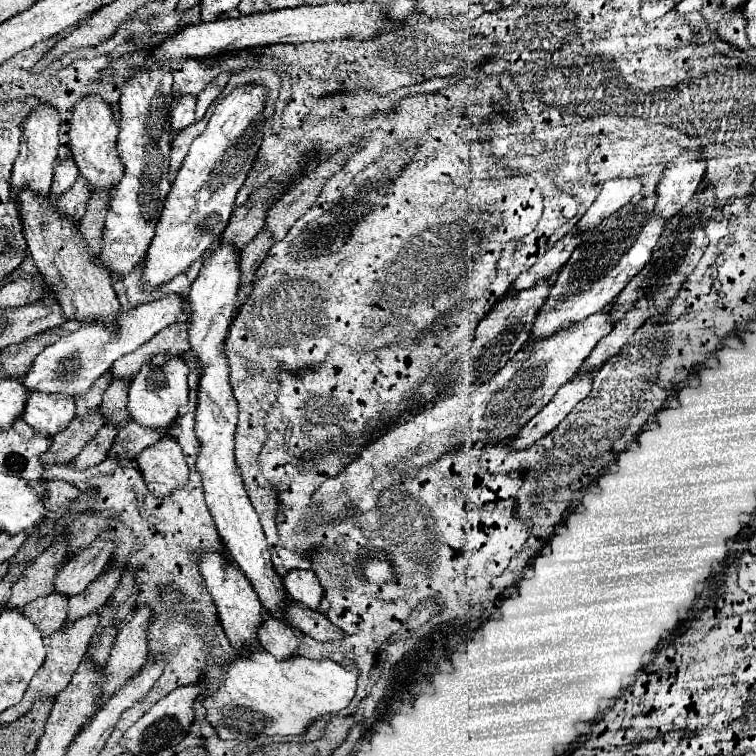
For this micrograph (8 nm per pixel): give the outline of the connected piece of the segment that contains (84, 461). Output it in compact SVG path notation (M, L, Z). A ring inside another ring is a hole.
M103 425L103 429L99 429L97 437L93 437L93 441L75 457L75 467L83 469L83 467L93 467L97 463L101 463L107 457L107 451L113 445L113 439L117 437L117 425Z

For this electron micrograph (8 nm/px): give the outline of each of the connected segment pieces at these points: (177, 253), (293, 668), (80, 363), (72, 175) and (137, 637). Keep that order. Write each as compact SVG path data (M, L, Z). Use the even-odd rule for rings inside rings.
M247 83L233 89L221 99L221 103L217 103L205 133L193 141L165 199L161 219L155 227L155 237L145 257L143 289L151 291L161 283L171 281L195 261L201 261L225 231L233 213L233 201L253 167L263 141L267 95L267 87Z
M257 645L247 657L237 657L235 665L227 669L223 685L215 695L205 699L207 721L217 729L221 739L247 741L265 735L303 735L317 717L339 713L351 703L357 691L357 677L359 669L345 669L331 659L307 659L297 655L291 657L291 661L275 661L275 657Z
M171 295L171 297L163 297L157 301L133 307L131 311L123 311L121 317L117 317L115 321L117 325L115 331L105 329L101 323L83 323L81 329L73 331L67 337L61 337L57 343L43 349L35 357L33 367L25 375L23 383L29 391L71 393L73 397L77 397L79 393L85 393L97 377L107 373L119 357L135 351L161 329L173 325L181 317L189 317L189 313L191 313L189 299L183 295Z
M69 155L67 159L59 161L55 165L55 175L53 175L53 185L51 185L51 195L53 199L59 199L79 177L79 169L75 167L75 161L71 161L73 157Z
M151 607L137 609L129 621L121 621L115 647L109 655L107 669L111 669L111 681L107 681L107 697L115 693L119 683L135 675L149 655L149 619L153 617Z

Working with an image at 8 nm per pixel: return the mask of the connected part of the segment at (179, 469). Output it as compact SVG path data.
M165 435L155 445L143 449L135 461L145 477L149 491L155 497L167 497L173 493L173 489L185 485L187 481L189 469L185 457L171 435Z

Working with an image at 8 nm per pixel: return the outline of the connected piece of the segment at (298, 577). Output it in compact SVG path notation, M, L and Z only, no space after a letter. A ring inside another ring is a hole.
M293 569L283 577L283 585L293 601L297 601L309 609L319 607L319 601L323 597L323 587L313 571Z

